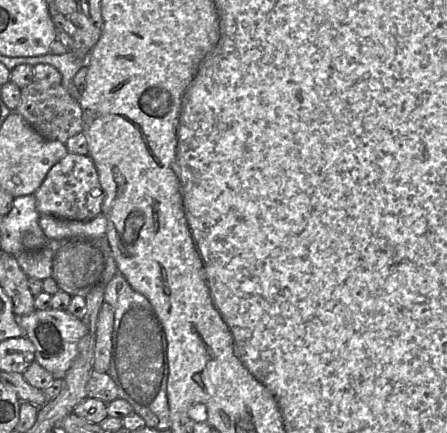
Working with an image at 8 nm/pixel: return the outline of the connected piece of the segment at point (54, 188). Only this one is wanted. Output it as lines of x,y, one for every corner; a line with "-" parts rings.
68,152
49,170
34,195
36,208
40,214
68,220
88,221
102,213
104,192
96,165
89,155

